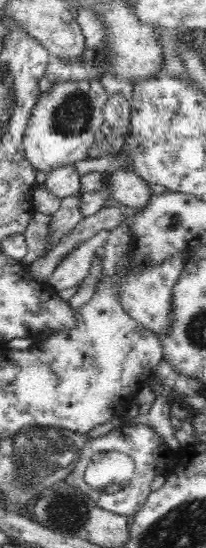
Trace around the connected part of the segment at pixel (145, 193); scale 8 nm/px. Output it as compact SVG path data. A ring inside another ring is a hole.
M117 169L114 173L103 175L103 182L113 200L131 208L143 208L153 194L148 183L135 171Z

